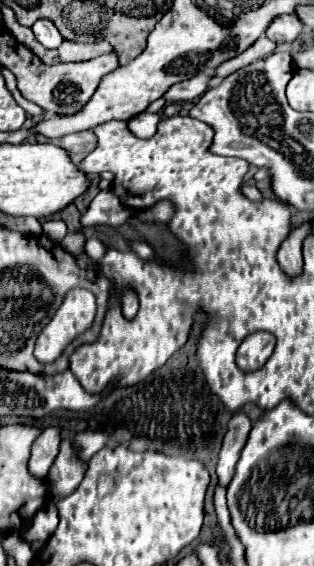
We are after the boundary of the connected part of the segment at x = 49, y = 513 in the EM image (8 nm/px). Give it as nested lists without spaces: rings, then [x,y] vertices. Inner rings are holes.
[[[50,500],[42,510],[36,512],[30,528],[24,532],[24,538],[26,538],[26,542],[48,540],[54,534],[56,526],[58,526],[58,514],[56,514],[54,500]]]

